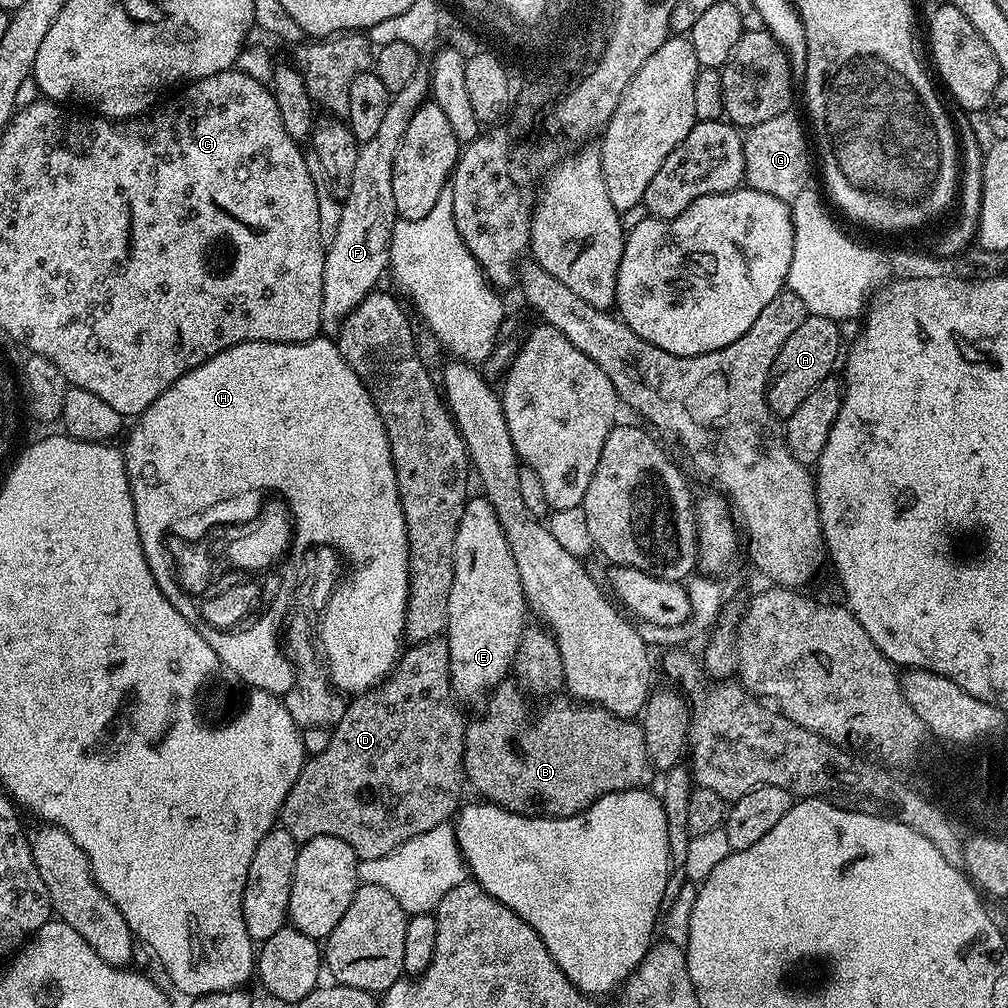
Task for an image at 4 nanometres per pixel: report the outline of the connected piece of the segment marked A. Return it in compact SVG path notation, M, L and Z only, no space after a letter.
M810 314L804 319L802 326L798 326L798 330L794 330L794 334L790 334L790 338L786 338L786 346L782 346L782 350L778 350L778 358L774 358L774 366L768 376L768 405L775 416L787 418L790 414L794 414L794 410L798 410L798 406L802 406L802 402L806 402L808 395L827 376L833 375L834 369L832 367L835 364L837 367L842 356L842 348L840 352L840 328L841 325L837 321Z

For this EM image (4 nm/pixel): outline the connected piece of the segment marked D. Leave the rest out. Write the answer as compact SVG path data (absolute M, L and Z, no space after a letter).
M447 639L421 640L411 645L412 649L405 651L396 662L396 667L389 672L388 677L371 688L368 692L360 692L353 704L349 703L344 709L340 721L331 729L329 745L326 750L317 756L305 759L304 768L298 774L294 786L290 786L290 794L286 794L286 802L282 802L278 817L279 827L285 828L290 835L303 842L310 838L329 836L330 838L342 838L350 850L360 860L370 858L382 858L382 854L390 854L402 842L414 838L418 834L426 834L426 830L434 830L434 826L443 824L453 819L454 813L461 807L460 795L466 789L466 777L464 775L464 730L466 727L465 717L460 717L456 709L457 697L452 691L452 679L450 678L450 650Z

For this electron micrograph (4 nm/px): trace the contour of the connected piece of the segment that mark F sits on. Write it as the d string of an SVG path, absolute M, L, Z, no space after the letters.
M420 67L389 99L386 114L379 130L370 142L360 144L358 163L354 165L354 178L350 181L350 194L342 202L338 230L334 242L326 248L322 270L322 314L320 327L323 335L335 337L340 323L372 292L377 291L380 275L385 275L390 264L392 231L398 219L394 206L394 154L406 134L410 118L429 99L430 72Z

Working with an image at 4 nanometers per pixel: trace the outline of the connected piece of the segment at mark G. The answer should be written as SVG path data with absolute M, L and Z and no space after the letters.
M789 110L774 118L766 118L766 122L758 122L743 133L744 179L747 187L762 190L762 194L774 194L774 198L789 202L810 184L808 180L810 140L806 135L805 125L804 128L800 125L800 120L794 113L795 111Z

